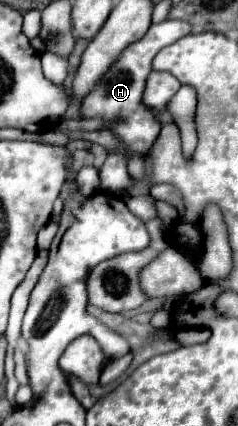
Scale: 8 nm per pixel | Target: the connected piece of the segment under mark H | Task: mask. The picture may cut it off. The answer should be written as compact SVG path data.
M163 20L161 24L151 24L149 30L145 32L145 36L141 40L137 40L135 44L131 44L123 52L119 62L109 68L105 78L97 84L95 94L83 102L83 106L81 106L83 118L101 116L101 118L111 120L109 130L121 138L121 142L127 149L130 152L137 152L141 156L146 155L161 130L161 124L153 118L153 114L141 102L145 82L151 72L151 62L161 48L177 42L179 38L183 38L189 32L191 32L191 26L187 20Z

